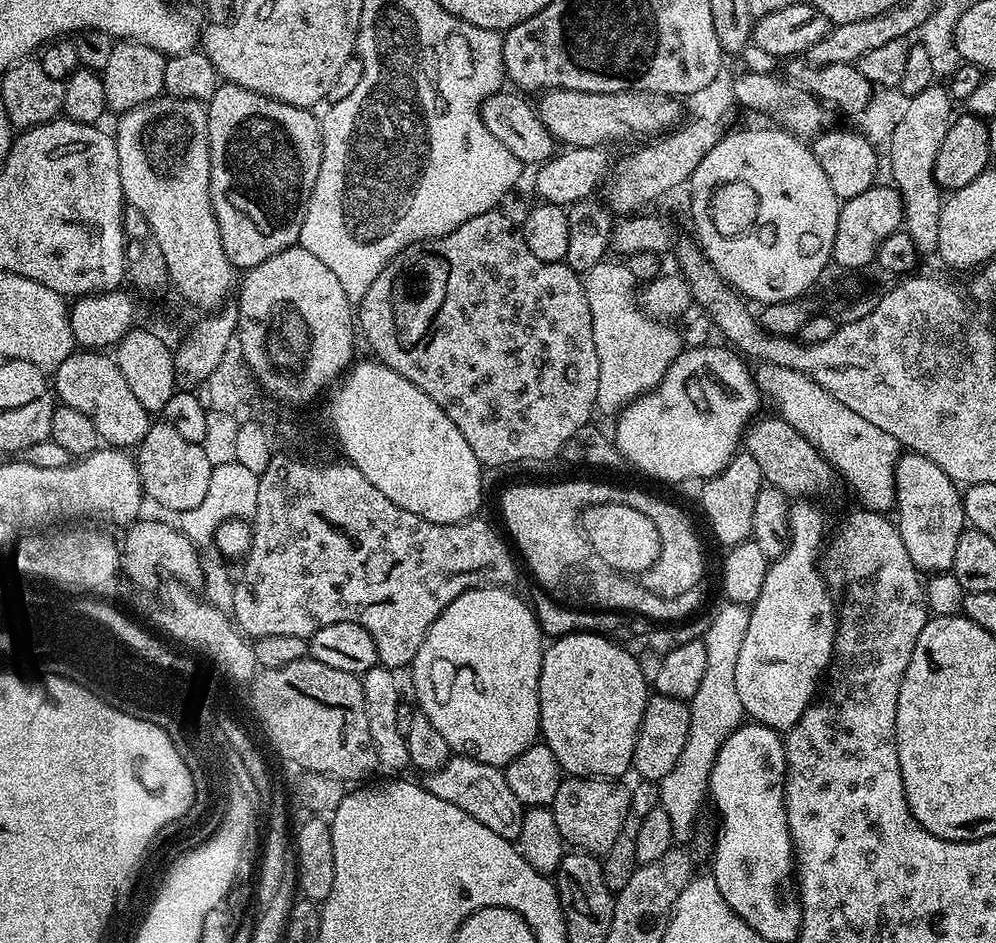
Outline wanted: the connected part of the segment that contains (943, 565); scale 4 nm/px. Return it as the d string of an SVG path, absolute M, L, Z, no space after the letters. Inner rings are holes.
M905 451L896 464L895 511L900 511L898 527L910 562L924 574L947 572L954 562L958 538L966 527L964 501L956 481L934 466L930 458L917 452Z

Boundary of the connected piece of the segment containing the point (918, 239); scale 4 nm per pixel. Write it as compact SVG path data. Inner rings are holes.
M933 82L926 90L922 90L922 94L909 96L909 106L906 114L903 115L902 122L899 122L894 127L892 144L886 149L886 155L889 156L888 164L892 167L891 183L900 192L900 197L904 203L904 223L902 228L903 231L910 234L910 238L914 240L917 253L920 254L924 254L924 252L935 253L938 244L938 218L942 214L945 197L942 195L940 185L932 177L932 171L934 170L934 162L938 158L938 150L942 146L942 138L946 138L948 125L954 119L952 107L954 107L954 101L948 95L947 87L940 85L939 88L939 83L936 82Z

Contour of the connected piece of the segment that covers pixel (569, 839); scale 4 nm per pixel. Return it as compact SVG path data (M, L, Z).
M564 778L558 786L558 794L554 794L550 805L554 814L554 822L558 826L558 834L562 834L565 845L581 852L590 852L600 858L614 846L614 841L622 830L622 822L628 817L628 807L632 801L632 793L627 787L612 778Z

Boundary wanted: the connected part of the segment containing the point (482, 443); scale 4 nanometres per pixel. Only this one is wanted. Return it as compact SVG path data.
M500 210L478 214L470 222L462 222L458 230L433 240L423 240L406 246L374 278L370 290L358 302L358 328L373 348L375 359L390 370L402 374L404 382L414 382L422 394L434 398L440 409L462 430L462 440L474 450L474 458L485 469L504 468L507 464L520 464L523 460L552 460L563 453L566 442L589 427L592 412L597 411L598 398L598 350L594 346L594 326L590 314L590 302L586 302L586 290L582 276L565 262L542 262L526 246L523 231Z

